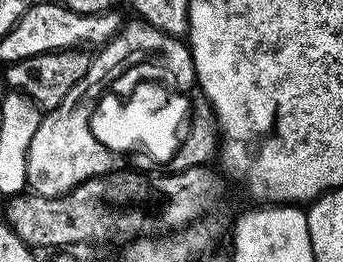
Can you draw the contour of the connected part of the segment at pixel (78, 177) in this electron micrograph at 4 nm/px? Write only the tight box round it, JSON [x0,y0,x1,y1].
[26,80,115,197]

